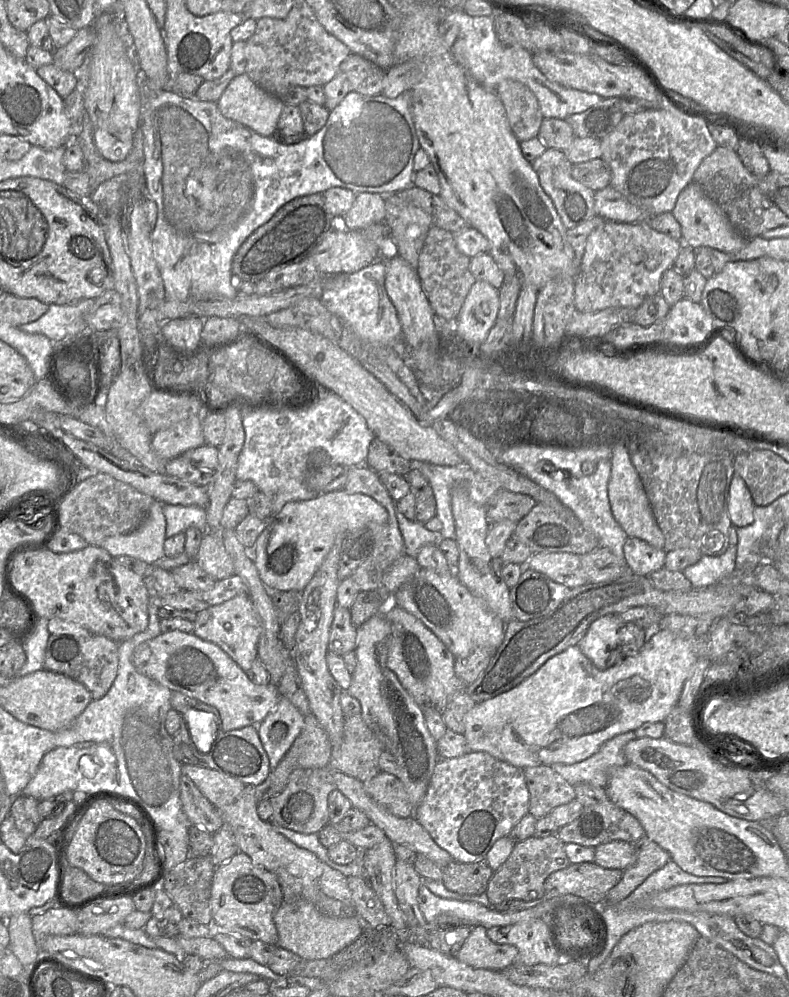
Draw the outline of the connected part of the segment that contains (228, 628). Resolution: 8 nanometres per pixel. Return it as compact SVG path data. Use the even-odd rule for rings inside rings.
M240 594L221 604L206 608L197 613L193 633L199 638L212 642L225 651L245 672L258 658L258 640L261 622L248 595Z

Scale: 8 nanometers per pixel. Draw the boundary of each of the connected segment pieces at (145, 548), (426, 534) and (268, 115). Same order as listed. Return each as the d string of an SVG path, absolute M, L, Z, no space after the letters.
M154 501L142 524L133 532L109 537L101 543L112 557L131 556L149 564L165 558L164 541L167 538L163 504Z
M398 510L396 515L406 554L416 558L423 546L427 544L440 545L443 540L441 532L428 530L423 523L417 520L409 520Z
M245 73L231 80L217 105L225 117L265 137L277 129L284 107L279 97L263 90Z

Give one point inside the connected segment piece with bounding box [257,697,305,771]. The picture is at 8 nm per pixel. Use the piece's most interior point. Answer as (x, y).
(279, 729)

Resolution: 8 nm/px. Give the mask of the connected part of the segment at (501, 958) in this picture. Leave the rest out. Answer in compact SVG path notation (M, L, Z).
M476 926L456 957L463 963L478 969L501 971L515 963L518 949L510 944L497 944L490 940L487 929Z

